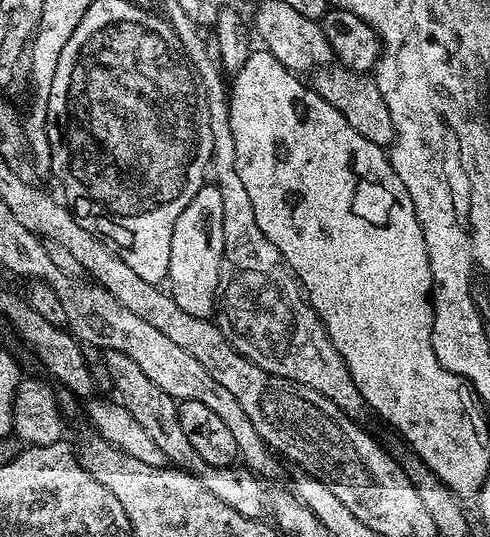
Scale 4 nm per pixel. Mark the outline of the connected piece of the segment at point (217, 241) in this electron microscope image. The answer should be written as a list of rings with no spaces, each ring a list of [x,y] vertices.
[[[204,184],[188,208],[180,212],[176,228],[172,228],[172,256],[168,293],[188,312],[188,316],[210,318],[216,310],[216,295],[220,280],[221,256],[224,252],[223,201],[214,184]]]

